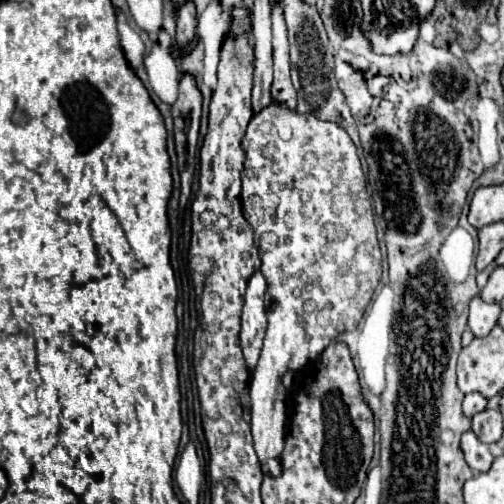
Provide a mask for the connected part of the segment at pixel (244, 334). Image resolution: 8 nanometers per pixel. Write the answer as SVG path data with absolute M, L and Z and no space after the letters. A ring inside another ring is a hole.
M255 272L247 284L245 304L241 314L241 348L247 360L247 366L253 370L257 366L261 346L263 346L263 332L265 332L265 304L263 296L267 290L265 276Z

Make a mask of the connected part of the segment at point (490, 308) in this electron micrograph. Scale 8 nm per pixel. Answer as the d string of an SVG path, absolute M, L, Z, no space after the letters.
M479 296L471 300L469 304L469 328L475 336L485 336L493 330L501 314L499 304L487 304Z

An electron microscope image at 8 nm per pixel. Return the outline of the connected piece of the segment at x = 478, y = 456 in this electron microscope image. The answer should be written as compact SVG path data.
M465 432L465 438L461 438L461 448L465 450L465 460L473 472L487 472L491 468L495 456L491 454L489 444L481 442L473 432Z

